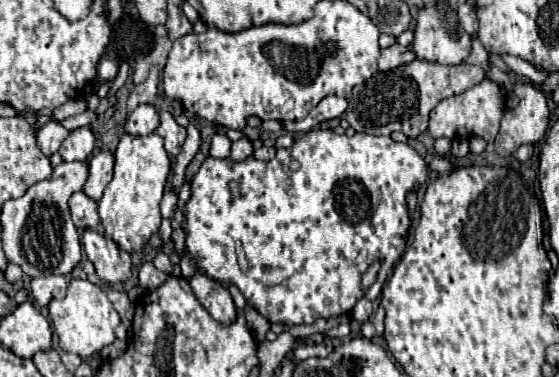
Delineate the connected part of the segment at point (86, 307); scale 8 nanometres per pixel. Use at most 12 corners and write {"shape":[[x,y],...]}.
{"shape":[[72,279],[48,309],[62,351],[88,359],[114,343],[106,293]]}

